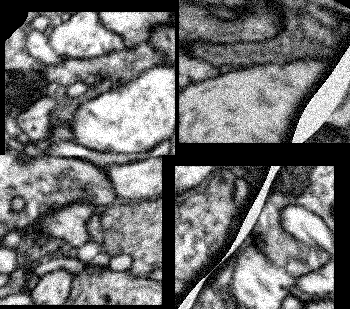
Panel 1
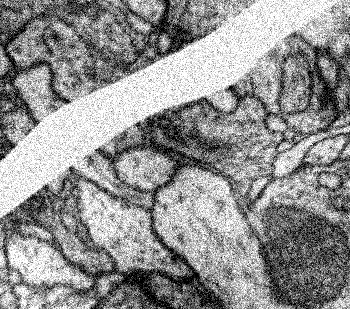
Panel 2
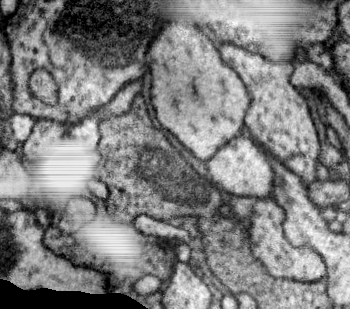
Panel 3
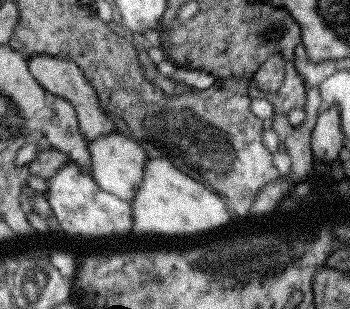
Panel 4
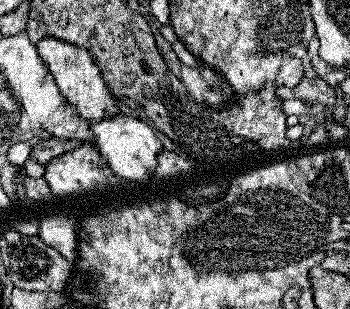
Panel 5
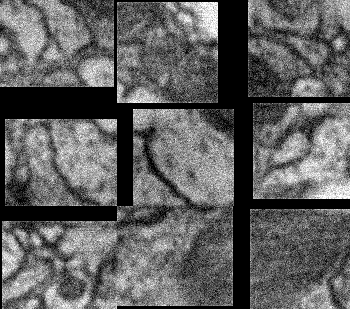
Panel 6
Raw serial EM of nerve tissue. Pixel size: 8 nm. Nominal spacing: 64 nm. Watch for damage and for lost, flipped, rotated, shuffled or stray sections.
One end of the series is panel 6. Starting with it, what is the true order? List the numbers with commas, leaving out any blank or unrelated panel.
6, 5, 4, 3, 2, 1

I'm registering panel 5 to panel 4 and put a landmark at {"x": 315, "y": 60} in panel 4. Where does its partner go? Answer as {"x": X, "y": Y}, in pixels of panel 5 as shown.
{"x": 333, "y": 58}

